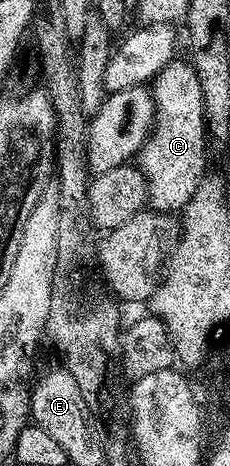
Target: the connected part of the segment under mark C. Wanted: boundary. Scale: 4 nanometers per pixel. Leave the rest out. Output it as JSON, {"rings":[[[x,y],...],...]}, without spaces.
{"rings":[[[176,57],[152,80],[156,118],[154,130],[136,156],[148,188],[148,203],[153,210],[181,212],[199,194],[198,186],[206,175],[208,132],[204,97],[193,62]]]}

